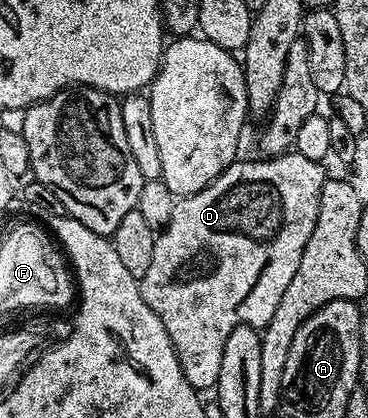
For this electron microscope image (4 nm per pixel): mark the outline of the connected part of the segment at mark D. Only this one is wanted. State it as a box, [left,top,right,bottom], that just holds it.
[139,150,327,389]

